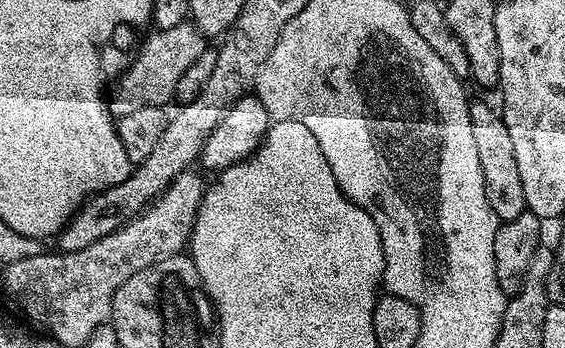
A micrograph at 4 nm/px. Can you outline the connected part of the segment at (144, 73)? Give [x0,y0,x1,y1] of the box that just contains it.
[108,21,208,119]

